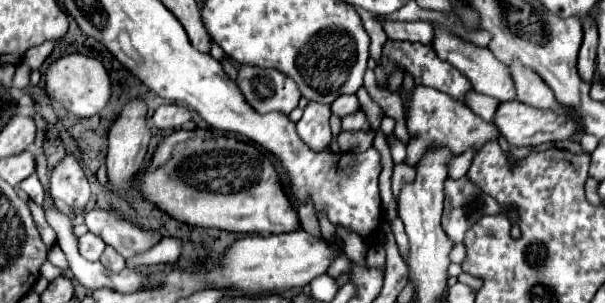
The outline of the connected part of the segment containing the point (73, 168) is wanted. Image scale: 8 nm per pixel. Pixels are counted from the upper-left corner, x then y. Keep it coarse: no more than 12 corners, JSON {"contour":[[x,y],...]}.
{"contour":[[65,156],[51,174],[51,194],[71,208],[91,196],[79,162]]}

